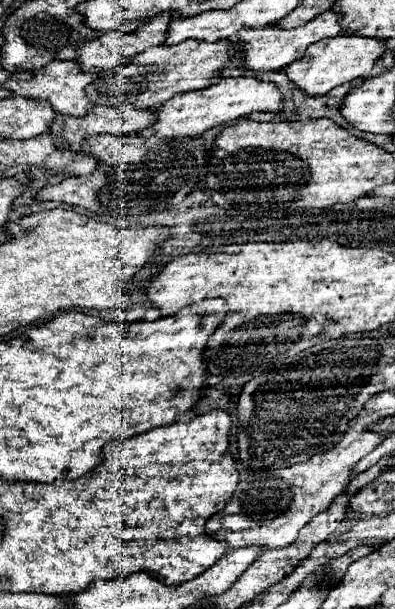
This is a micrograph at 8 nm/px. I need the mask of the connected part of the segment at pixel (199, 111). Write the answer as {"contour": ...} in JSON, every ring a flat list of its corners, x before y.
{"contour":[[222,77,216,85,210,85,200,91,188,91,174,95,164,105,158,107,158,121,148,129,142,129,140,135,150,137,200,137,206,131,228,125,240,117,248,117,250,113,280,113,284,105,282,93,272,81,258,81,254,77]]}

